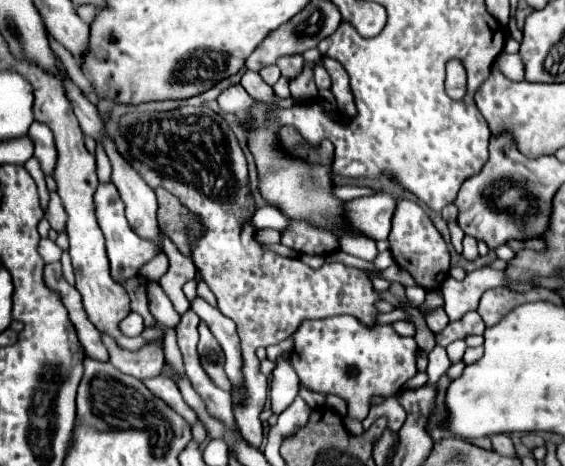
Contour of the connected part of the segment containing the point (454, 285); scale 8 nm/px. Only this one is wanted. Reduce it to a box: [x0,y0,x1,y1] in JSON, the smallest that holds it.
[441,267,505,321]

